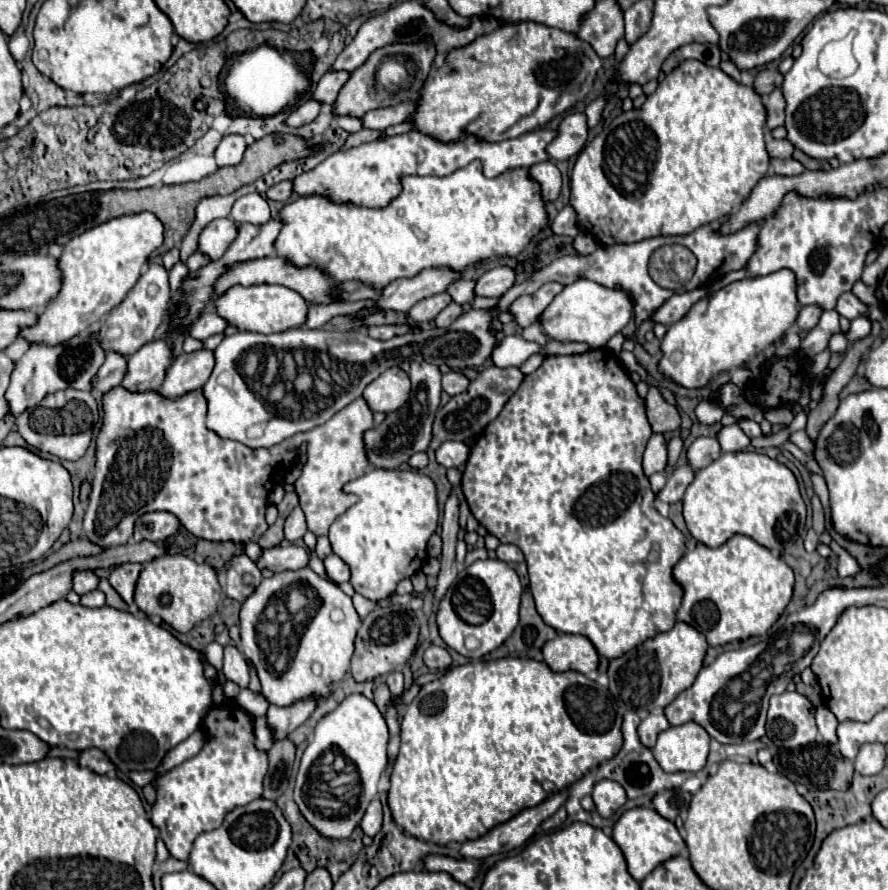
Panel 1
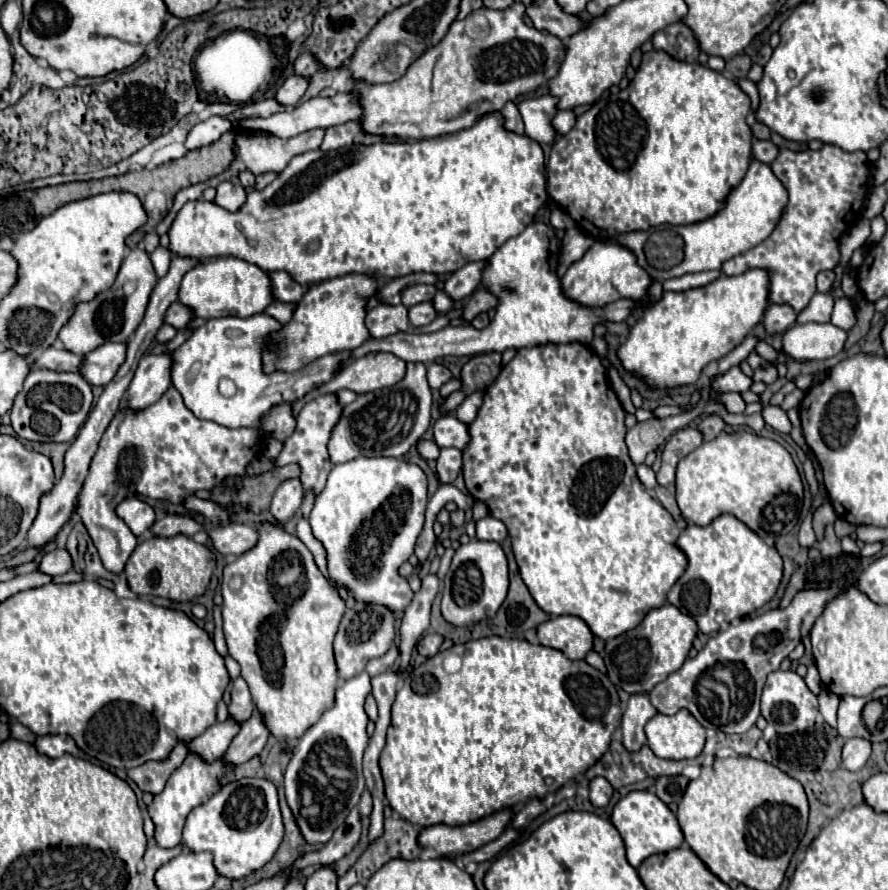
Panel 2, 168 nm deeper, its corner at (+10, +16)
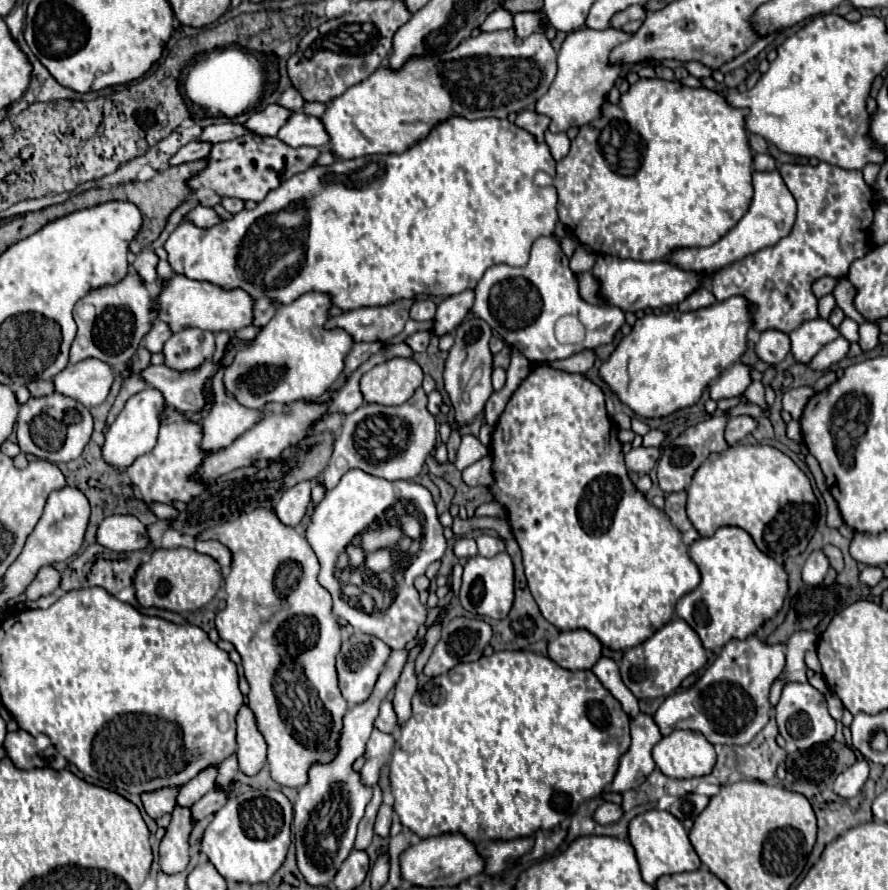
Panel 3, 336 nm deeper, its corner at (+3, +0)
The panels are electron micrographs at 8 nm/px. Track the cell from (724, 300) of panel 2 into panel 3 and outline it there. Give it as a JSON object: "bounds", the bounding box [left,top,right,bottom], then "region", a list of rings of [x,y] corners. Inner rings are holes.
{"bounds":[600,296,750,418],"region":[[[732,296],[730,300],[716,302],[712,306],[694,312],[666,310],[660,314],[646,314],[638,318],[632,332],[620,340],[612,356],[600,366],[600,376],[618,394],[618,398],[638,416],[644,418],[668,416],[676,410],[694,406],[700,400],[704,388],[714,378],[718,378],[728,366],[740,360],[740,356],[746,352],[748,330],[750,330],[750,304],[746,304],[742,296]]]}

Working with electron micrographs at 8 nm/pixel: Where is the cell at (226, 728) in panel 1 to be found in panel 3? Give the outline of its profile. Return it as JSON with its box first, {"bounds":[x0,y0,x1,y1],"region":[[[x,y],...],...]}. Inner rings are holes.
{"bounds":[160,806,194,874],"region":[[[176,806],[172,810],[170,826],[160,842],[160,870],[166,874],[182,872],[190,862],[190,832],[194,828],[194,818],[190,808]]]}

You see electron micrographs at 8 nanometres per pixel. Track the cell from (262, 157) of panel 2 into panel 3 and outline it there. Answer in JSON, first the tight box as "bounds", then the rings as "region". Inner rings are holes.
{"bounds":[190,136,320,202],"region":[[[240,136],[236,140],[228,140],[222,144],[214,144],[208,154],[208,166],[190,180],[190,188],[212,188],[220,196],[234,196],[242,200],[254,200],[262,202],[268,192],[278,188],[282,182],[290,180],[294,174],[304,172],[316,164],[320,156],[318,148],[300,146],[290,148],[278,138],[266,138],[266,136]]]}

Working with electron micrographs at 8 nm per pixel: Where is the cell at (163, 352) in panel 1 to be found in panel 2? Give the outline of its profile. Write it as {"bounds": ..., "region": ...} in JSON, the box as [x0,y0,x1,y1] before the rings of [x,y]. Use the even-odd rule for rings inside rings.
{"bounds":[79,344,123,386],"region":[[[101,344],[99,348],[83,354],[79,374],[93,386],[107,386],[119,370],[119,364],[123,364],[123,352],[123,344]]]}

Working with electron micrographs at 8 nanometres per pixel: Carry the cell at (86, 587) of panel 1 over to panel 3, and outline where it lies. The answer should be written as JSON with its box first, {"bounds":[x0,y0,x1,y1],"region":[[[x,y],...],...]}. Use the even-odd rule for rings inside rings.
{"bounds":[28,566,62,600],"region":[[[44,566],[28,586],[28,600],[38,600],[40,596],[54,594],[60,588],[60,582],[62,582],[60,572],[54,566]]]}

